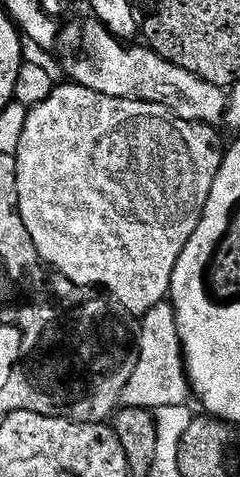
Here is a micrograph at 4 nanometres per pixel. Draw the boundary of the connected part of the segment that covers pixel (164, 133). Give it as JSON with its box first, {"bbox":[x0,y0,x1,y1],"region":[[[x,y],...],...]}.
{"bbox":[16,84,220,316],"region":[[[77,84],[62,85],[55,85],[46,100],[29,107],[20,136],[16,172],[18,207],[24,220],[24,228],[28,228],[28,236],[32,236],[32,244],[36,244],[36,252],[47,266],[59,270],[65,278],[76,284],[105,292],[127,315],[143,316],[156,304],[167,301],[172,272],[176,268],[178,257],[188,244],[192,232],[196,232],[206,201],[212,192],[214,176],[220,165],[220,150],[218,154],[218,146],[214,143],[215,127],[205,122],[184,120],[161,102],[142,102],[139,98],[113,98]]]}

